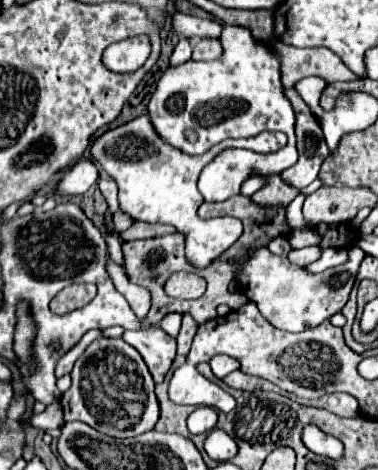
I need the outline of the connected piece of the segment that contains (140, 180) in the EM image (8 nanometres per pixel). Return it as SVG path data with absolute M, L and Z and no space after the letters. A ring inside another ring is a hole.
M143 114L123 126L103 132L91 142L91 160L103 168L119 186L119 204L121 210L133 220L147 224L171 224L187 238L187 260L195 266L207 266L223 250L236 242L243 232L242 222L235 217L203 219L197 216L197 208L203 204L203 196L197 190L199 172L213 156L225 148L249 148L253 152L277 152L287 144L283 132L261 132L251 138L227 138L217 146L209 148L201 156L185 154L183 150L167 144L153 128L149 114Z

